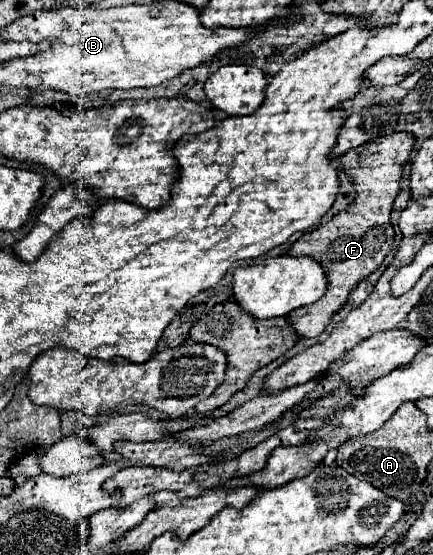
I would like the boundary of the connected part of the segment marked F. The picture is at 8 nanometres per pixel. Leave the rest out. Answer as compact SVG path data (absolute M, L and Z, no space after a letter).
M396 131L386 137L368 141L340 157L342 167L352 177L356 187L356 201L346 209L334 215L326 225L320 225L314 231L304 233L288 251L288 255L308 255L324 267L328 275L328 291L322 299L312 305L304 305L292 315L288 315L292 327L302 337L318 337L328 327L330 319L344 307L348 295L354 287L374 273L394 243L394 229L390 223L390 211L396 195L400 193L402 169L410 159L410 151L416 145L416 137L406 131Z

